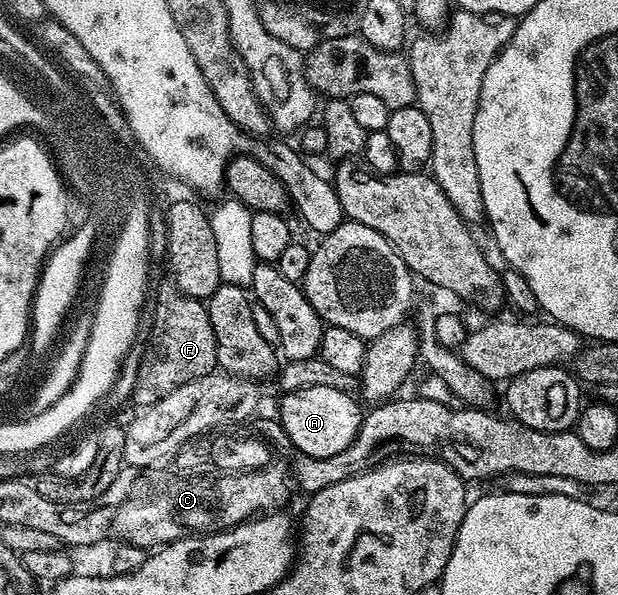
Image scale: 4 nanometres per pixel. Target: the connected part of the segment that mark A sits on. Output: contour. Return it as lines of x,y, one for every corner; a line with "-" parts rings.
333,387
287,392
280,403
278,422
288,434
288,443
296,446
299,454
310,457
334,457
334,453
342,453
354,441
362,418
361,404
350,396
348,391

